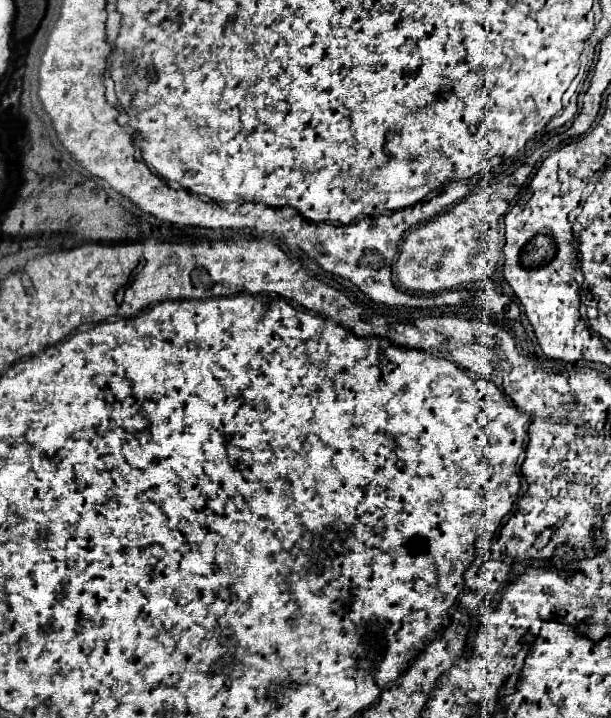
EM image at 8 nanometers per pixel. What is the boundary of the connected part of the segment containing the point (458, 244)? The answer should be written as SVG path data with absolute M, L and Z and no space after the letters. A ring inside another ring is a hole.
M506 176L498 184L468 194L468 198L434 220L412 228L396 260L400 286L414 292L442 292L492 276L502 250L498 224L516 194L518 186L512 182L512 176Z

